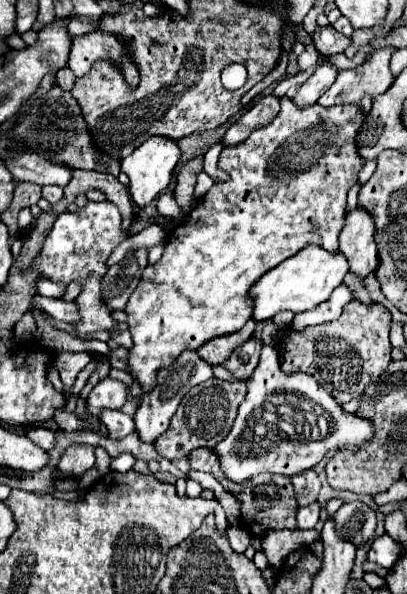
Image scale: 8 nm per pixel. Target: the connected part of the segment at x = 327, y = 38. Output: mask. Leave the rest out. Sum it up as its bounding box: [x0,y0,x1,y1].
[313,25,349,55]

